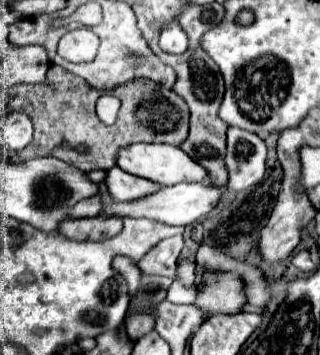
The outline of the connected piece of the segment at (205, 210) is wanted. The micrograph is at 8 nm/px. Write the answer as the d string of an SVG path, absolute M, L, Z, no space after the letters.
M175 184L161 188L159 194L151 194L151 198L139 198L139 202L113 202L99 210L99 218L147 218L153 222L163 222L169 226L187 226L197 222L199 218L207 216L211 208L221 198L219 188L207 184Z

